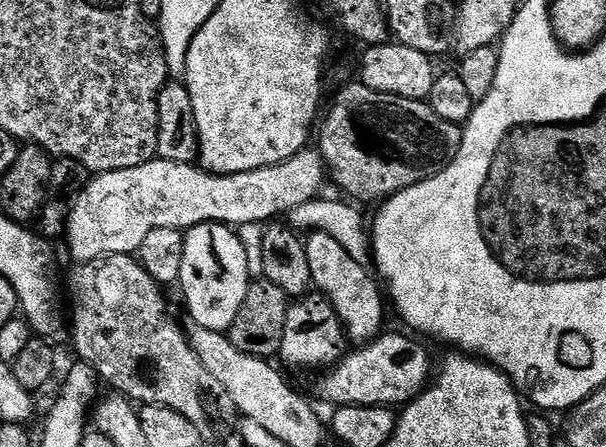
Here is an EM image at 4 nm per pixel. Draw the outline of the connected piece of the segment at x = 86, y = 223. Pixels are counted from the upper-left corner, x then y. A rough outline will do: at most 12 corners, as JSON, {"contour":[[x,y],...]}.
{"contour":[[307,147],[211,173],[155,159],[91,176],[75,262],[137,254],[156,227],[273,222],[319,196]]}

